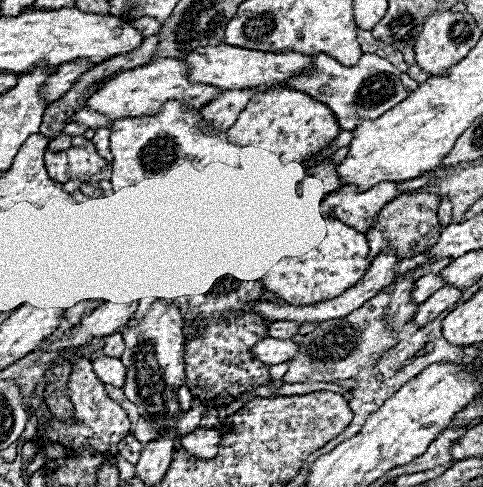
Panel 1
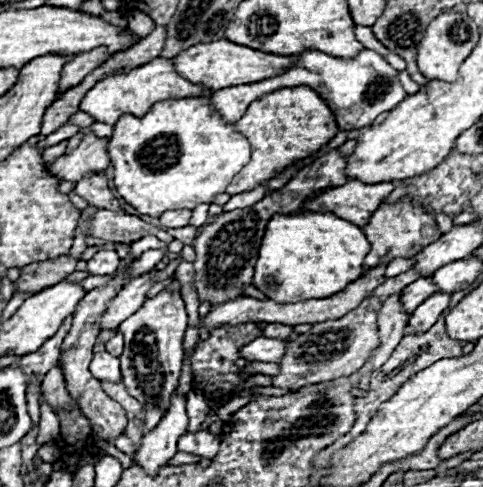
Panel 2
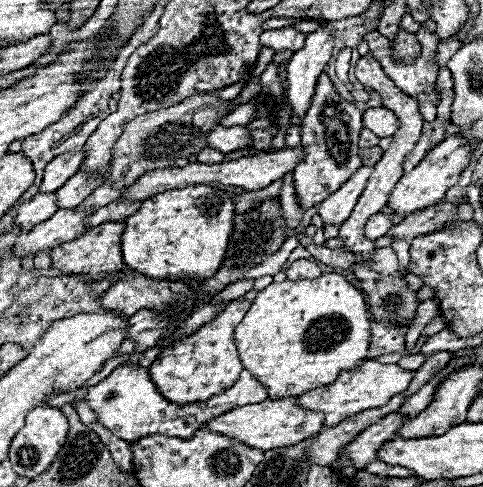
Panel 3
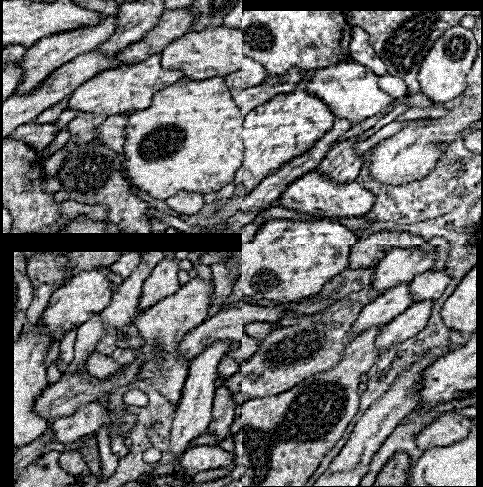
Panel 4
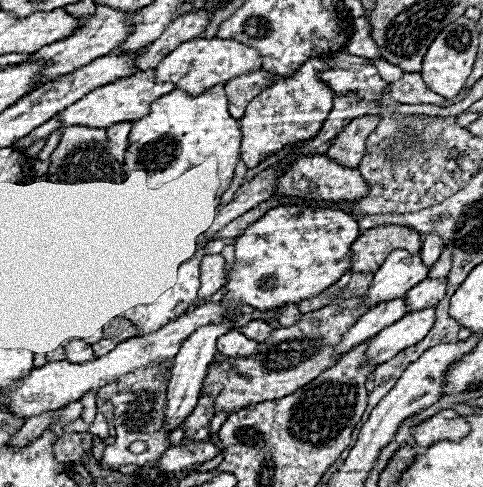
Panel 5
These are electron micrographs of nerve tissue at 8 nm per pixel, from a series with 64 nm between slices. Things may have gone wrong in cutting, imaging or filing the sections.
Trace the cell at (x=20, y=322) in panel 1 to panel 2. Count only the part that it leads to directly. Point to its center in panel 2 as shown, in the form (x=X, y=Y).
(x=42, y=315)

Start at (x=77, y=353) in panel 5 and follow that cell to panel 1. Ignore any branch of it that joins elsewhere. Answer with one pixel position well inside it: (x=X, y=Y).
(x=107, y=369)

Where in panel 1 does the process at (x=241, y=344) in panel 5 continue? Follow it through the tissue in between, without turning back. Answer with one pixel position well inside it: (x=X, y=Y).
(x=271, y=351)

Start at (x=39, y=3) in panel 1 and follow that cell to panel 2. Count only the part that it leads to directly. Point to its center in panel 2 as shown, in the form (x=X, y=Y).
(x=71, y=2)

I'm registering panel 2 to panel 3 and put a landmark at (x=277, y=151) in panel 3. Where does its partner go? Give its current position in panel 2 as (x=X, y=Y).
(x=205, y=335)

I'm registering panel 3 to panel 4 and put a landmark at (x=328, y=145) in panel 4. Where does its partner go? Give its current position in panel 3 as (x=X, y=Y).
(x=155, y=354)

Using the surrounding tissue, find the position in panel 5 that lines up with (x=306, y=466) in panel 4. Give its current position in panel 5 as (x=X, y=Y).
(x=313, y=468)

